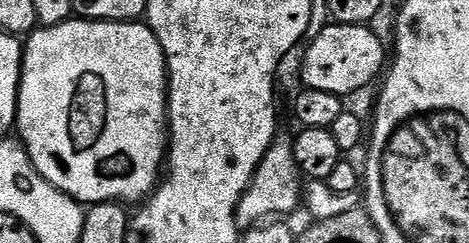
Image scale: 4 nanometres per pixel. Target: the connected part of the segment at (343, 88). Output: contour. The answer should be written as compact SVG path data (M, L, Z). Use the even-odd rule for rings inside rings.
M333 22L317 35L312 35L313 43L304 47L305 55L301 58L301 83L306 90L319 90L348 96L364 86L369 86L382 73L387 64L387 46L368 25L356 26Z

